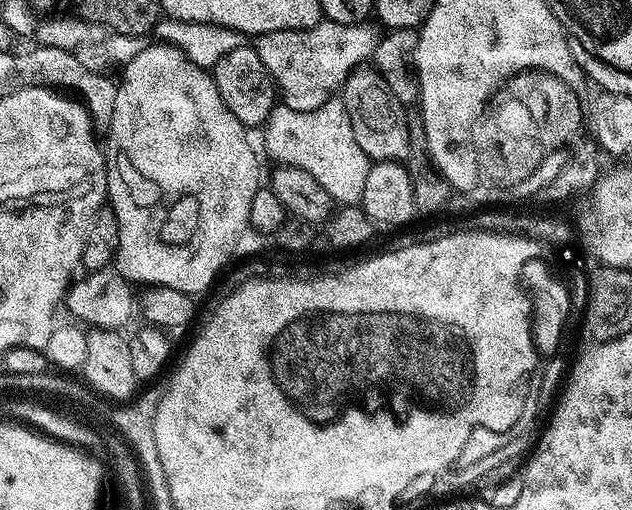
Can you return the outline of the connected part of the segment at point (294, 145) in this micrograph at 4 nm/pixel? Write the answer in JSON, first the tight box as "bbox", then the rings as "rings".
{"bbox":[264,97,372,205],"rings":[[[333,97],[320,105],[312,112],[297,112],[283,105],[275,105],[270,110],[270,116],[266,118],[264,132],[266,131],[266,151],[272,158],[278,159],[279,164],[287,167],[299,167],[312,177],[330,194],[331,200],[338,205],[358,205],[362,202],[364,193],[364,180],[372,166],[372,161],[356,145],[356,133],[352,133],[352,121],[348,121],[348,109],[344,106],[341,98]]]}

